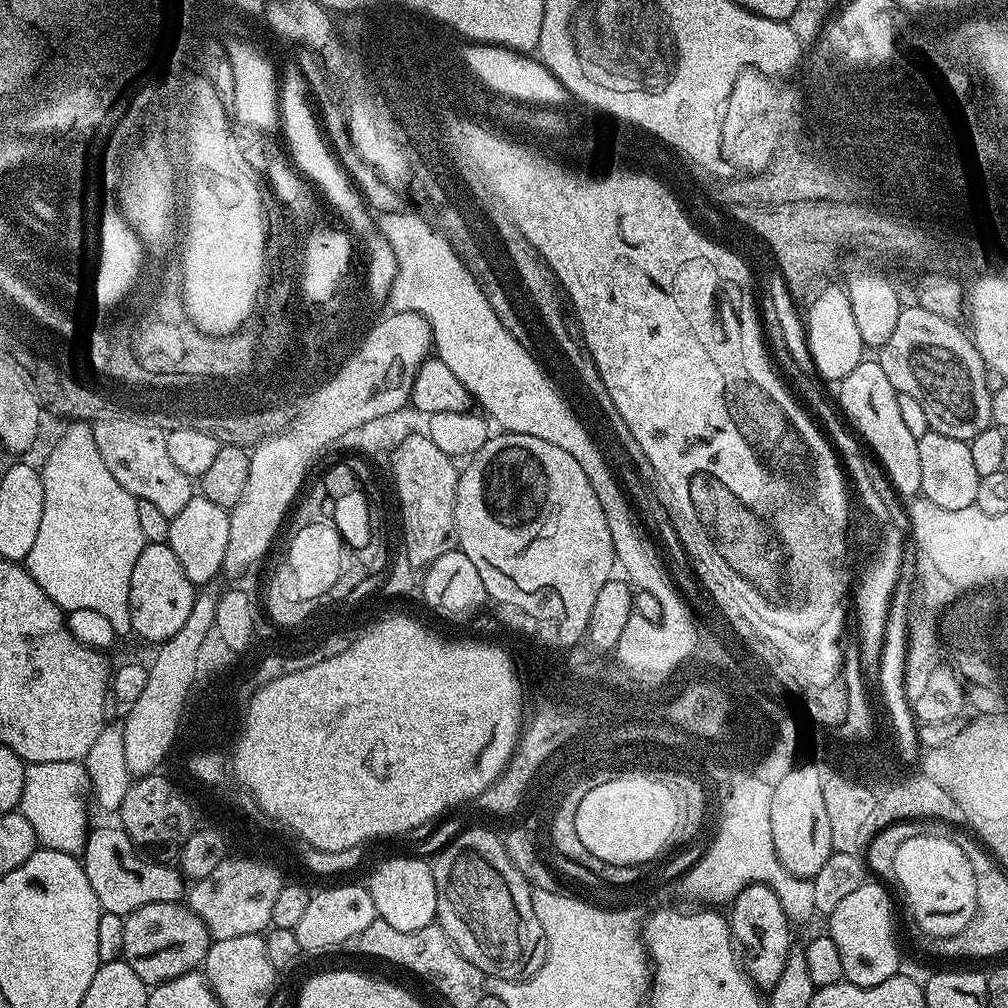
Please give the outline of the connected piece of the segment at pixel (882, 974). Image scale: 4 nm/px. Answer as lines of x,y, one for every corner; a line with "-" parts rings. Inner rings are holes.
866,882
853,890
848,897
826,917
826,934
838,946
842,957
844,980
854,986
869,988
886,982
897,975
900,968
900,952
896,949
896,932
892,929
892,900
883,883

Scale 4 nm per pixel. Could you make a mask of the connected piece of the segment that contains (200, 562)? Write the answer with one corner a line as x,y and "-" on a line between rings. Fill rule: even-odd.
193,495
190,502
186,502
183,510
168,521
168,548
174,550
174,558
178,558
182,570
186,570
186,578
194,585
210,582
219,577
226,558
226,542
230,542
229,509
223,508
215,502
210,502
204,495

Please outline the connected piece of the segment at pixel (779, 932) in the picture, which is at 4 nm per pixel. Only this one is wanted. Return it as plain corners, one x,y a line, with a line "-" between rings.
751,884
732,901
730,911
732,938
742,953
745,972
757,989
771,990
781,977
782,966
786,966
786,958
794,947
793,929
778,902
778,894
774,894
774,890
765,884

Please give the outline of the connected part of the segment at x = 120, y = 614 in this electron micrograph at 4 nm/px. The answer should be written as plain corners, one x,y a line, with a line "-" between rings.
88,422
69,423
60,441
48,452
42,465
42,486
45,488
45,506
42,522
26,559
29,574
46,590
48,597
65,613
74,610
94,610
110,621
117,634
132,632
130,622
130,574
134,562
145,546
144,535
138,523
137,499
110,474
98,446
94,442
93,425

